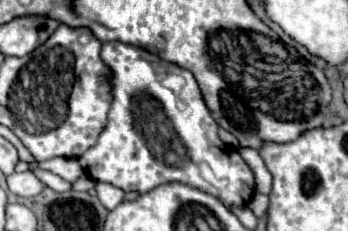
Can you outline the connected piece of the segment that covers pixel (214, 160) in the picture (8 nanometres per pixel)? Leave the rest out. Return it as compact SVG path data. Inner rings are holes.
M105 42L101 48L101 60L111 72L109 84L111 84L113 100L109 106L107 124L99 134L97 144L87 148L79 156L79 164L91 180L113 184L125 192L135 190L141 194L167 182L181 182L181 184L199 188L211 196L217 196L225 206L233 206L233 204L245 206L253 198L253 192L255 192L253 172L247 166L247 162L241 158L241 154L233 146L223 144L221 138L217 136L217 122L213 120L203 100L203 94L199 90L199 84L189 70L183 70L169 62L161 62L155 54L123 42ZM169 74L183 76L187 82L179 96L171 90L165 92L161 86L161 80L165 80Z

